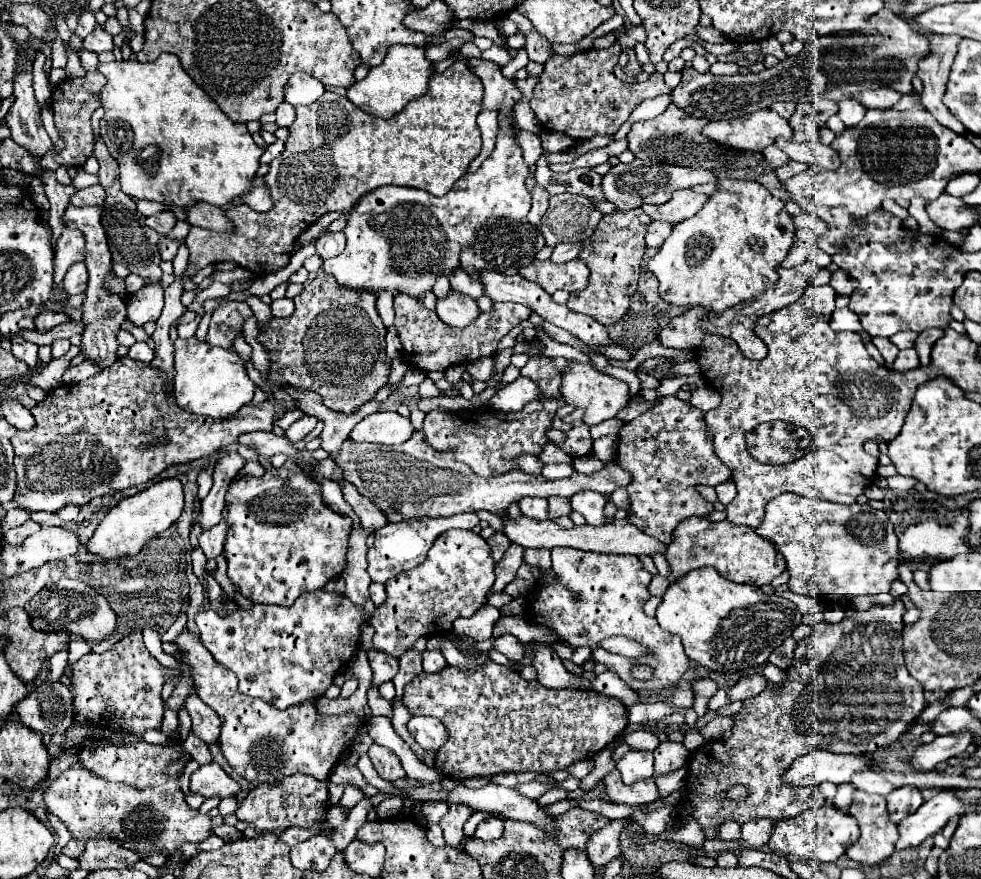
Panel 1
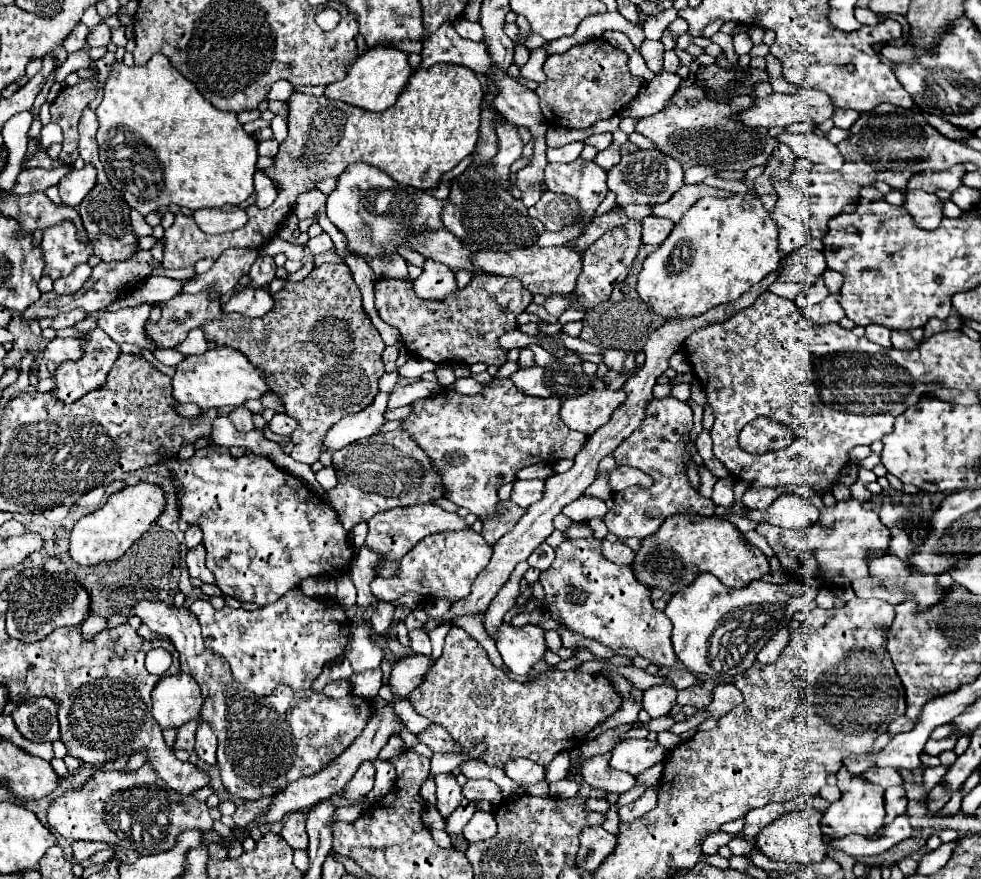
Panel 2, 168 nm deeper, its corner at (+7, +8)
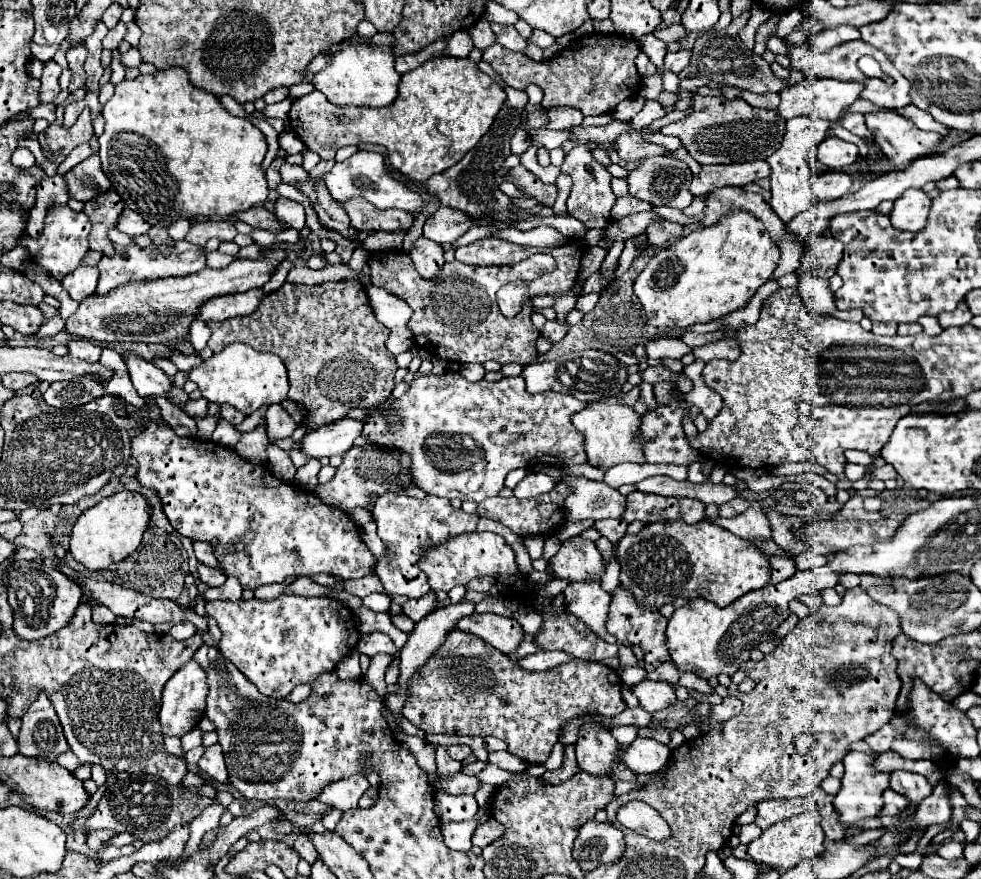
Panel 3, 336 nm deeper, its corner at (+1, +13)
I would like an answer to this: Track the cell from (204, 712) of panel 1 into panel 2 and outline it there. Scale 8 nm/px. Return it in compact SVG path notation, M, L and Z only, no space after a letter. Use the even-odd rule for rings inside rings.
M202 722L196 732L196 748L194 750L202 762L216 766L216 736L206 722Z

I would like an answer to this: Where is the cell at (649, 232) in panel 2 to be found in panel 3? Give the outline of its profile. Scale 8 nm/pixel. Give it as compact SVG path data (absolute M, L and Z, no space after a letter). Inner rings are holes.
M654 221L648 225L646 229L646 235L648 235L648 241L650 245L666 245L666 243L672 243L676 239L682 237L682 225L678 223L670 223L670 221Z

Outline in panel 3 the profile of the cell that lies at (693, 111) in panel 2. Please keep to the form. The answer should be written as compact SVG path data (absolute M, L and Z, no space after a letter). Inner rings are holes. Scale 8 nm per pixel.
M694 95L690 113L680 121L662 127L660 131L664 135L676 135L700 165L718 165L766 159L778 149L784 129L786 121L774 111L752 107L740 97L726 99L724 95Z

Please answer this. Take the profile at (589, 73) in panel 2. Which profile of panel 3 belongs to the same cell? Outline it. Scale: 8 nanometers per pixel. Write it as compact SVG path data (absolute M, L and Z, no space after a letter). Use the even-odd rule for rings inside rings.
M592 33L592 35L576 39L574 43L578 43L578 45L566 47L554 59L548 59L548 61L534 61L534 59L530 59L528 55L524 55L522 52L510 51L510 49L504 49L500 43L494 43L494 45L490 45L484 51L484 61L496 73L500 73L502 79L506 81L506 85L510 85L510 87L525 90L529 84L536 83L544 91L544 105L546 107L564 105L564 107L578 109L584 115L604 115L604 113L610 113L610 111L616 109L616 105L620 101L624 101L624 99L628 99L628 97L632 97L632 95L636 95L640 91L642 77L640 77L640 73L636 69L636 63L634 63L636 55L640 53L640 45L634 39L618 37L618 33L610 33L610 35Z

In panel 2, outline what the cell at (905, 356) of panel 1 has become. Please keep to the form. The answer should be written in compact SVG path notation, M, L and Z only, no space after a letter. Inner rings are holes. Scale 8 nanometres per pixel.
M892 330L892 346L898 350L910 350L910 348L916 348L918 342L908 332Z

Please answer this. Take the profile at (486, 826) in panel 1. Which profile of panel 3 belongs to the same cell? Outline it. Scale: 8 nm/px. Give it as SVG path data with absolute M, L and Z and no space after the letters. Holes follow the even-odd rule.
M490 817L488 821L480 823L472 835L472 843L478 845L478 847L486 847L490 845L494 839L502 837L504 829L502 829L502 823L498 823L494 817Z

